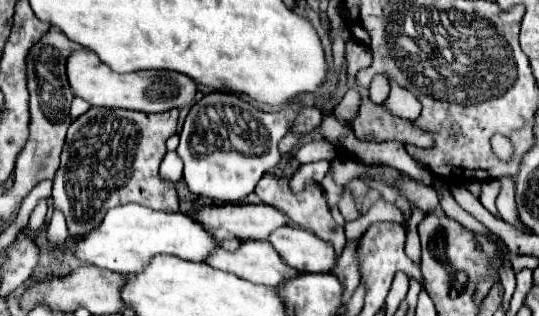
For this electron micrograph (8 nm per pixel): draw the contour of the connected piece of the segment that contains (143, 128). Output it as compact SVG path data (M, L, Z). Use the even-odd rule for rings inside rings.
M96 106L72 120L62 148L62 164L52 186L52 206L64 214L68 224L66 248L72 244L70 240L80 240L98 228L104 214L114 206L136 202L152 210L178 210L174 184L164 182L158 174L166 154L166 140L176 134L176 122L176 108L162 114L146 114Z

